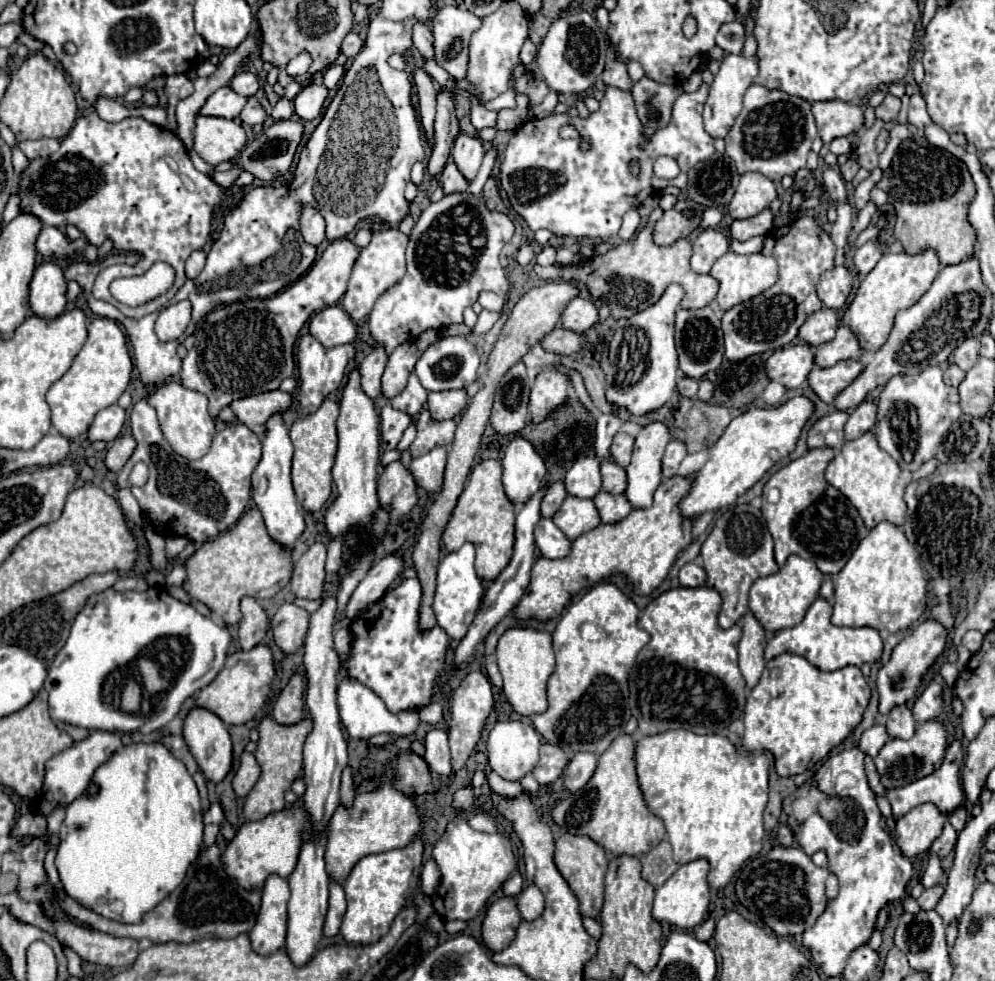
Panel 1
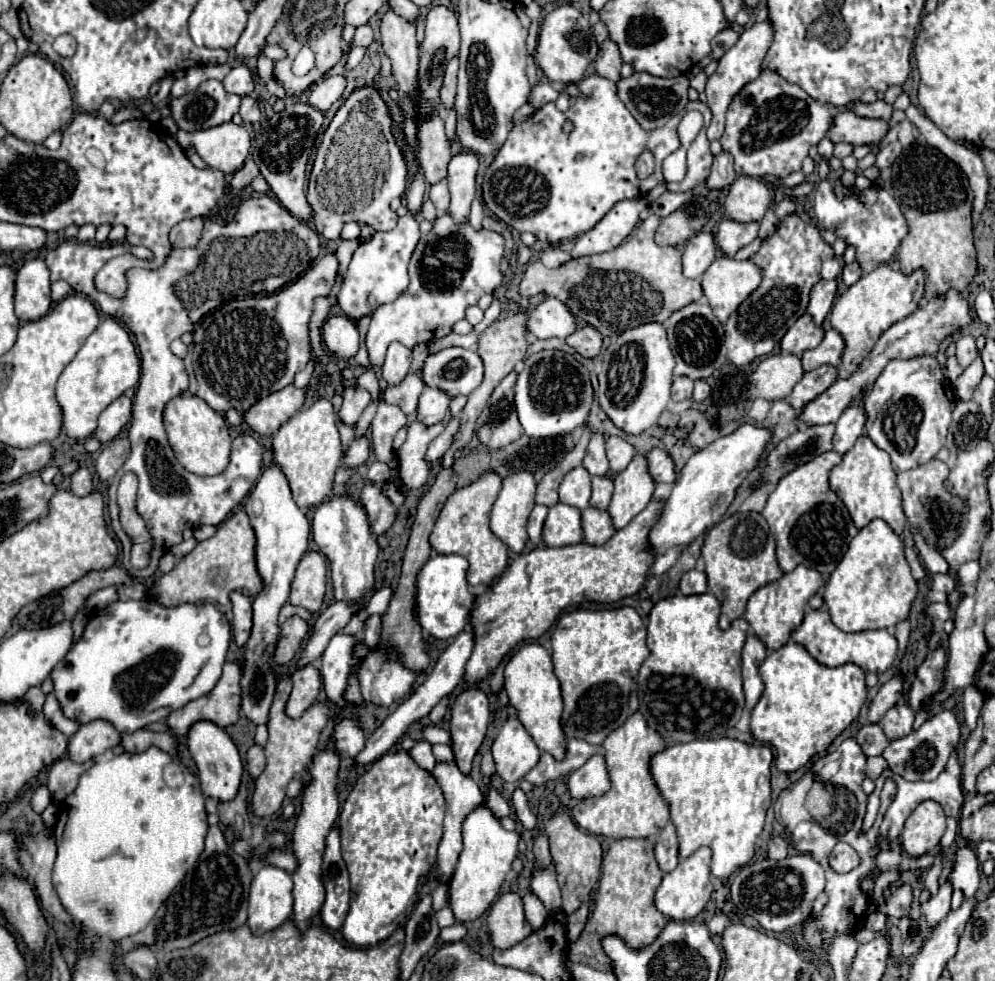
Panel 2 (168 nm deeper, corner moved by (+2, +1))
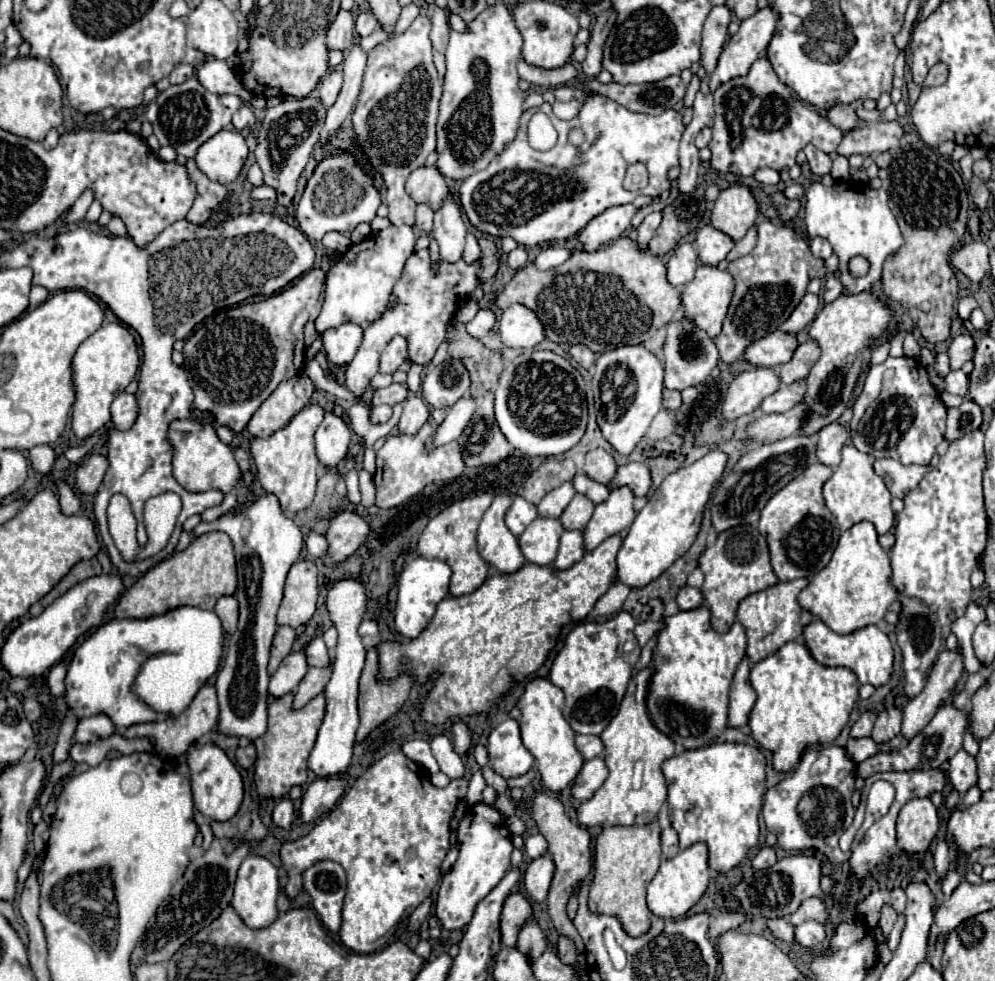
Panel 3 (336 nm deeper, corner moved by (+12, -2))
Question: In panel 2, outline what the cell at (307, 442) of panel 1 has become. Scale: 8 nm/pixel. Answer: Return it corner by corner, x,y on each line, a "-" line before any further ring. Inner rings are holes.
318,399
312,407
298,411
272,437
272,461
282,469
290,483
294,501
300,509
320,505
332,491
334,473
342,465
342,445
336,415
328,399

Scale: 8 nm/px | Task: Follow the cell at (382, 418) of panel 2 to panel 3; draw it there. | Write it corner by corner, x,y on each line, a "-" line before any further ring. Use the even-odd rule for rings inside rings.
380,404
380,406
374,406
370,410
370,422
372,424
384,424
390,420
390,416
392,416
392,406
388,406
388,404

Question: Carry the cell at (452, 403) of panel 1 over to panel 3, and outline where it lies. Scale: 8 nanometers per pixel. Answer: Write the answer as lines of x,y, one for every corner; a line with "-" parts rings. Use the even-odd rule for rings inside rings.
412,394
404,402
404,412
398,422
398,428
402,434
414,434
428,422
428,416
430,416
430,410
424,398
418,394

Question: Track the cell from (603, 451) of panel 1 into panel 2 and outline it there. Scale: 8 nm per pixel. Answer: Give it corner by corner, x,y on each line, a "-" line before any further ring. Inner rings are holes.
592,435
586,457
584,457
584,469
594,477
604,477
608,475
608,459
606,459
606,449
604,449
604,437

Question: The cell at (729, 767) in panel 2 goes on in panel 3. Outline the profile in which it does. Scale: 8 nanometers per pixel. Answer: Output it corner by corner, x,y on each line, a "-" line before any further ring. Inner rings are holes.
710,744
696,750
684,750
680,756
664,760
662,774
668,786
668,808
670,822
680,838
680,848
688,848
696,842
708,846
708,866
716,872
730,872
736,864
742,862
746,852
758,842
758,814
762,808
762,796
766,792
764,780
766,758
756,746
748,744

